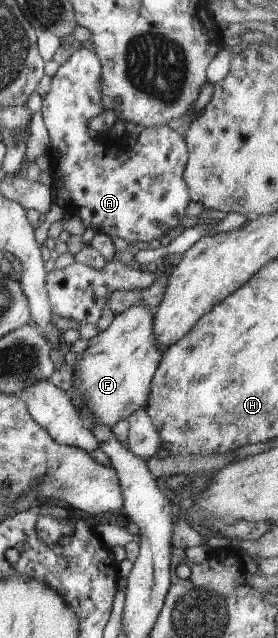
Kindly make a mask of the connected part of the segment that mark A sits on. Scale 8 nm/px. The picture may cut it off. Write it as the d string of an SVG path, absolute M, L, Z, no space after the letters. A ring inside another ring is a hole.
M90 49L71 50L69 59L61 64L52 77L48 95L43 97L42 110L50 143L48 156L51 159L53 172L58 169L58 180L68 191L70 200L68 212L80 217L86 228L92 227L96 232L112 237L120 237L128 242L142 241L150 243L153 239L161 240L170 229L180 224L187 215L186 207L190 203L188 187L183 181L183 174L188 158L184 137L168 125L142 129L138 141L132 147L124 144L120 147L104 148L102 143L90 137L88 122L93 117L104 113L102 105L102 67L98 57Z

